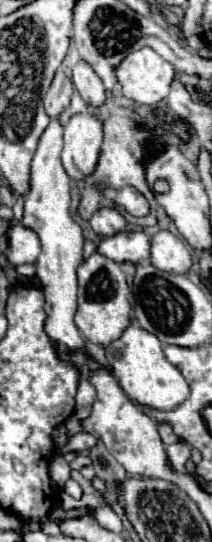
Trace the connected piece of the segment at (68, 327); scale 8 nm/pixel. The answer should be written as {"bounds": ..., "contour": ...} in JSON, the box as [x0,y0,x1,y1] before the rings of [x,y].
{"bounds":[22,119,94,421],"contour":[[[50,119],[50,125],[42,133],[38,141],[38,149],[32,159],[32,179],[30,179],[30,193],[24,201],[24,217],[22,225],[32,229],[40,243],[42,243],[42,253],[36,263],[36,277],[40,279],[42,291],[46,295],[46,331],[52,337],[52,341],[58,347],[60,357],[70,359],[82,373],[78,393],[76,393],[76,408],[74,415],[82,421],[90,415],[92,403],[94,403],[94,387],[86,379],[86,349],[84,349],[84,339],[74,325],[74,313],[76,313],[76,267],[82,263],[82,229],[80,225],[72,219],[68,207],[70,207],[70,179],[66,171],[62,171],[62,133],[64,127],[58,119]]]}

